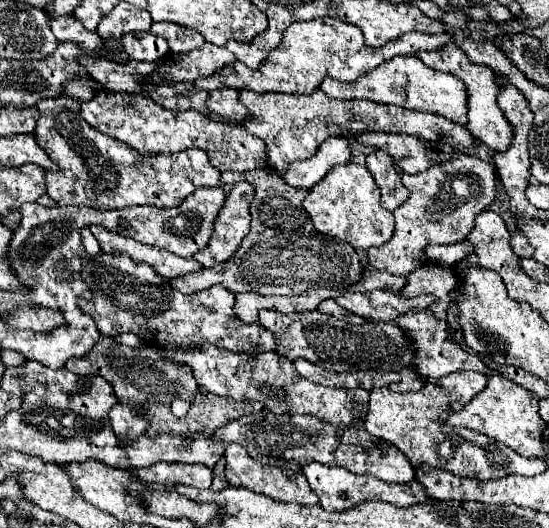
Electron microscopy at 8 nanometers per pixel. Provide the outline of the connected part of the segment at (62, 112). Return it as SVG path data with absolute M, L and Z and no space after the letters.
M75 78L73 82L65 82L57 98L47 98L35 104L35 108L41 112L35 126L35 140L59 166L57 172L45 172L47 194L57 204L95 206L101 210L137 204L169 208L179 206L199 186L221 186L221 172L209 166L207 154L199 148L189 148L177 154L143 156L137 150L123 146L123 142L89 126L79 116L79 108L83 102L95 98L101 92L103 88L97 80L87 78L81 82L81 78Z

